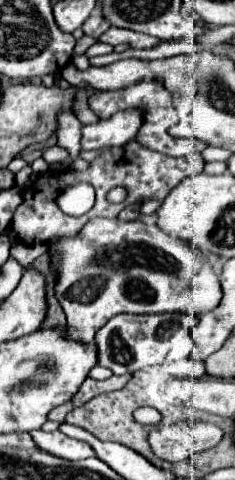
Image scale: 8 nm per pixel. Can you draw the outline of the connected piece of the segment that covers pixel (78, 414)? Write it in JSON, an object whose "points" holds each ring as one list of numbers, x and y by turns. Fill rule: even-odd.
{"points":[[144,368,139,374,133,374,133,382,127,384,123,390,117,392,107,392,107,394,99,394,95,396,91,402,87,402,85,406,73,410,71,414,67,414,67,422,73,426,81,426,85,430,89,430,91,434,95,434,99,440,109,440,109,442,119,442,123,446,133,448,135,452,143,454,149,462,155,462,155,454,147,442,147,434,153,430,153,426,145,426,133,420,133,412,141,406,153,406,159,402,161,390,152,388,153,386,161,386,161,382,156,382,157,369],[155,383,155,384,153,384],[131,386,131,388,129,388]]}

